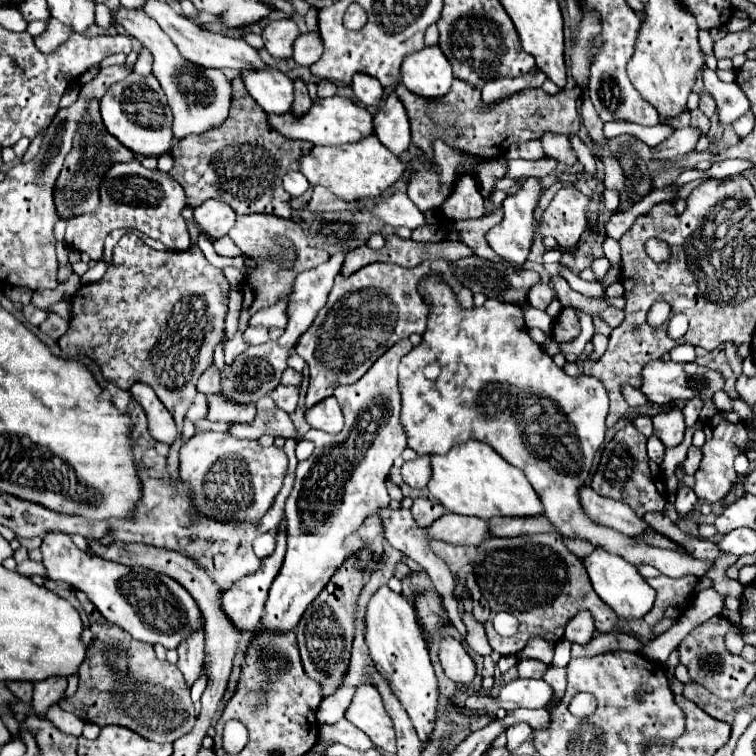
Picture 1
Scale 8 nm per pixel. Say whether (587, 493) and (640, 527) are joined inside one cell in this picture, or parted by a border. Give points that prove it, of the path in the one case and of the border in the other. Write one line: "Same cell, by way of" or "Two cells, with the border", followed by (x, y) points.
Same cell, by way of (637, 524)

